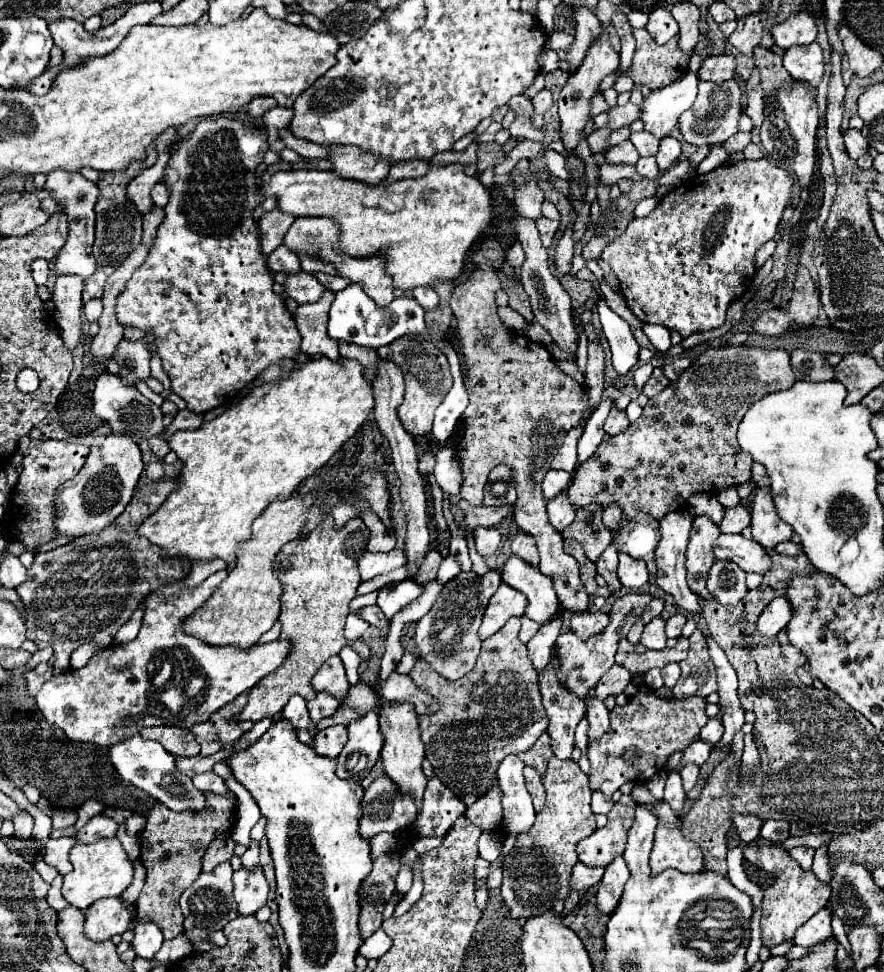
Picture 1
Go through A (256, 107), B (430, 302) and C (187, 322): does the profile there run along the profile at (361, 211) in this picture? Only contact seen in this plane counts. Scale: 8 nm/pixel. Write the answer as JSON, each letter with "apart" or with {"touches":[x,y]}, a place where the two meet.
{"A":"apart","B":{"touches":[422,286]},"C":{"touches":[259,191]}}

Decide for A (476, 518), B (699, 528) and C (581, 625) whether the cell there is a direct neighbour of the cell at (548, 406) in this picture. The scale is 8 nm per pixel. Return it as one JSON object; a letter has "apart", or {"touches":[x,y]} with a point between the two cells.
{"A":{"touches":[470,502]},"B":"apart","C":{"touches":[581,613]}}

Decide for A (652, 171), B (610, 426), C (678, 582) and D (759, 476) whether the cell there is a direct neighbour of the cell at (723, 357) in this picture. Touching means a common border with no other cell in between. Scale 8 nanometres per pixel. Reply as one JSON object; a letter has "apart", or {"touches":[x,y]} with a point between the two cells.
{"A":"apart","B":{"touches":[620,432]},"C":{"touches":[671,511]},"D":{"touches":[750,469]}}

